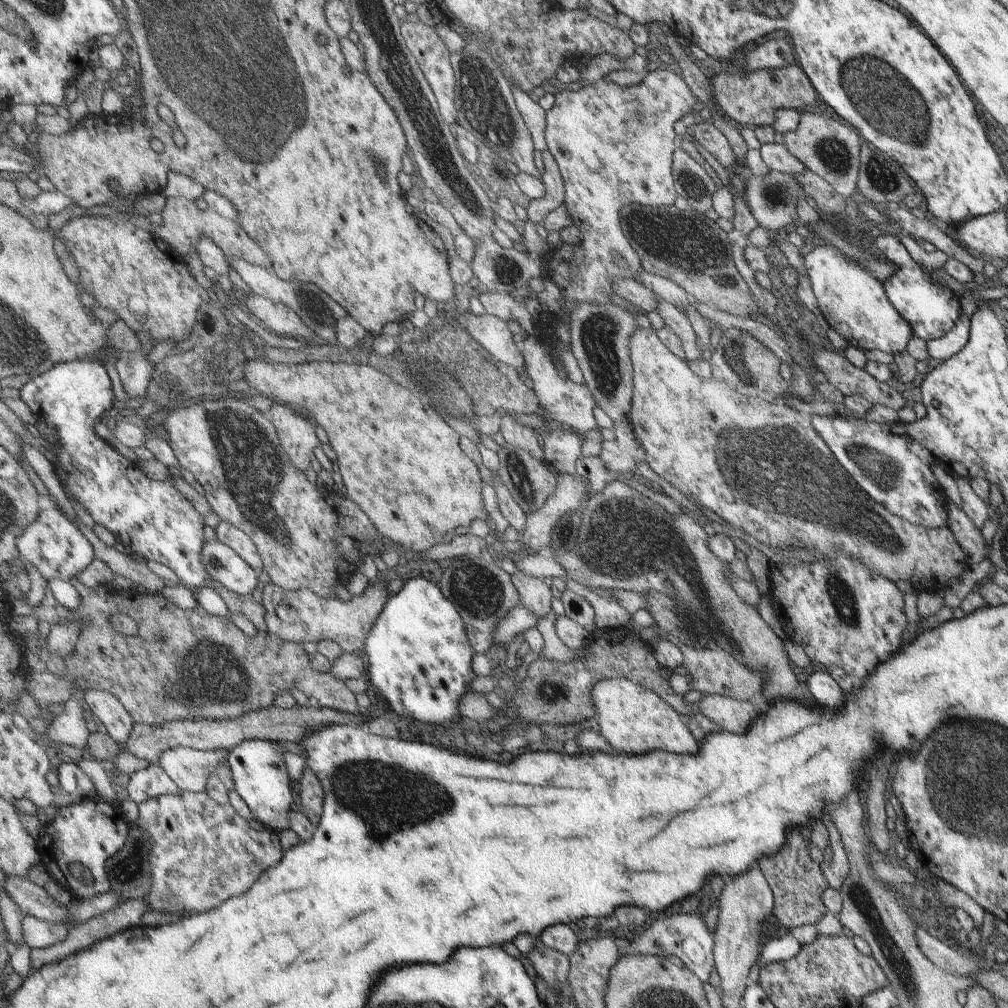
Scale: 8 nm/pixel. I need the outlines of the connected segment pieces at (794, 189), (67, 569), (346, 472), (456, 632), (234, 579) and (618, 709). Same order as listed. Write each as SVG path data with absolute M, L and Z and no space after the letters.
M769 170L766 176L754 176L750 173L744 175L746 193L745 200L754 220L765 229L785 232L796 226L799 218L796 212L798 198L803 196L802 186L796 182L794 175Z
M53 500L48 508L44 508L44 514L40 514L38 522L24 530L24 534L19 537L19 547L22 559L32 564L49 582L56 579L72 580L77 574L88 570L97 559L94 544L75 522L64 515Z
M268 360L264 362L249 362L246 368L243 368L244 374L248 374L248 380L252 383L252 388L255 393L263 394L266 397L277 399L286 404L298 404L315 416L315 421L319 423L330 440L330 444L336 448L337 460L339 468L343 475L345 486L347 487L347 495L352 502L358 504L358 508L367 514L374 524L376 530L380 532L384 538L396 542L402 548L408 550L425 551L430 550L436 544L442 544L444 536L450 534L456 528L469 528L470 524L478 518L478 520L486 519L489 516L486 512L486 504L484 503L484 494L482 494L482 480L478 474L476 464L464 454L460 448L460 435L452 427L450 427L441 415L436 414L436 411L431 406L427 406L424 400L419 395L416 395L408 387L401 385L398 381L392 380L390 376L382 370L372 368L371 366L360 366L358 364L350 363L332 363L326 361L314 361L313 363L272 363Z
M416 577L405 581L402 589L384 603L378 622L366 638L363 659L369 681L381 692L383 708L394 711L402 718L416 720L423 726L448 728L460 720L458 702L462 694L466 694L466 686L474 680L474 650L470 644L464 622L455 606L444 597L436 584L424 577Z
M219 540L204 544L204 564L214 580L236 594L252 595L260 584L260 571Z
M611 678L600 682L591 694L600 734L610 742L616 753L628 756L666 750L674 754L698 754L698 742L690 734L688 726L680 720L678 711L656 691L644 688L640 683L625 678Z

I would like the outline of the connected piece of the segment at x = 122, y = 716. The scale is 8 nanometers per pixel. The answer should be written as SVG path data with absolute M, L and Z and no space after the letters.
M90 688L82 697L87 701L90 710L94 710L100 718L106 734L110 734L118 745L124 745L135 722L123 703L111 692L96 688Z

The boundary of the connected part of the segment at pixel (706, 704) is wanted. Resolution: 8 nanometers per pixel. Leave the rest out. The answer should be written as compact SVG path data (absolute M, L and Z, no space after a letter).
M703 695L696 706L700 713L718 724L723 731L736 734L744 734L752 720L761 713L761 706L728 696Z

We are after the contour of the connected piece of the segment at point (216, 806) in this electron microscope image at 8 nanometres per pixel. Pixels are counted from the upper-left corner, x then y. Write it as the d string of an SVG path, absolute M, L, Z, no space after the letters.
M182 791L180 796L158 796L139 805L139 822L150 834L154 890L145 898L154 910L196 914L220 908L228 898L246 894L262 874L285 857L276 831L256 830L232 804L222 806L209 791Z

